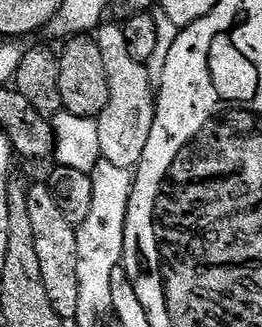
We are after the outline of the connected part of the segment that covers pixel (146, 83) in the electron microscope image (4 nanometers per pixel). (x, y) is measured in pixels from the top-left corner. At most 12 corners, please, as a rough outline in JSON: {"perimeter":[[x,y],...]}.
{"perimeter":[[124,27],[95,32],[109,83],[102,160],[133,170],[151,138],[155,80]]}

